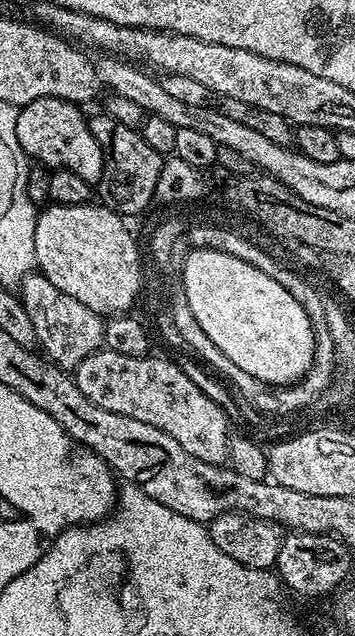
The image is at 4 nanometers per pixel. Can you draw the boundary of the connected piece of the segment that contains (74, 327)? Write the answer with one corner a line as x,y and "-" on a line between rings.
29,275
18,294
26,313
30,313
30,325
34,325
39,350
56,366
75,369
86,357
104,347
104,319
96,315
94,309
86,309
82,301
70,297
70,293
62,293
58,285
50,285
45,275

